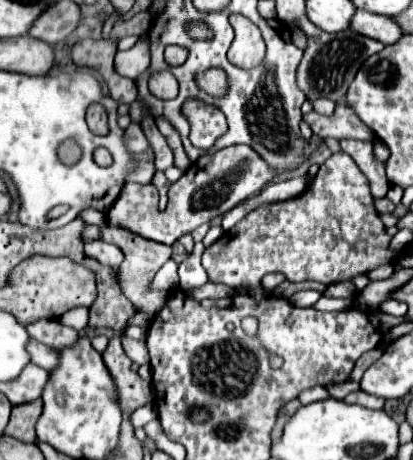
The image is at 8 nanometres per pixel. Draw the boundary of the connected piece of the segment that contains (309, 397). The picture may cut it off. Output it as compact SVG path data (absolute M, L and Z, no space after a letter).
M313 386L313 388L303 390L303 392L299 394L299 400L301 400L301 404L309 404L309 402L323 400L323 398L327 398L327 396L329 396L329 394L327 394L327 390L325 390L323 386Z

